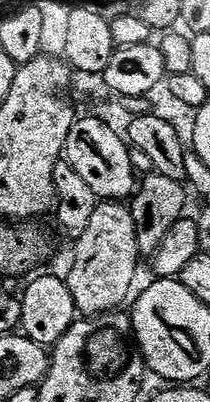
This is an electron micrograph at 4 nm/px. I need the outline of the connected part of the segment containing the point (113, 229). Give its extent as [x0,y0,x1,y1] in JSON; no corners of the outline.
[65,200,140,315]

